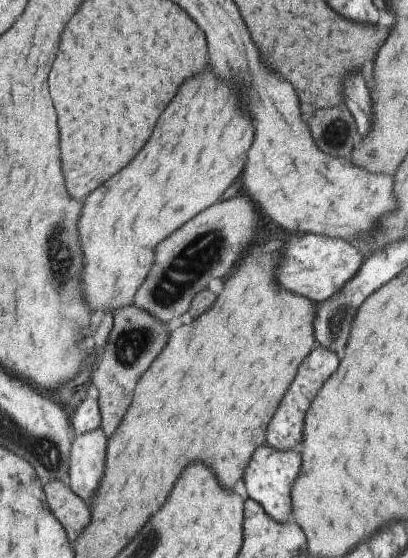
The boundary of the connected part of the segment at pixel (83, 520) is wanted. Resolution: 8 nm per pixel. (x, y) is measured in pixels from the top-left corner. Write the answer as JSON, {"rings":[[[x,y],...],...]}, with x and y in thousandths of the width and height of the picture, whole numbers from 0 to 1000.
{"rings":[[[142,858],[113,862],[105,873],[118,912],[152,943],[167,970],[186,970],[191,955],[216,941],[218,907],[191,887],[176,884],[167,867]]]}

